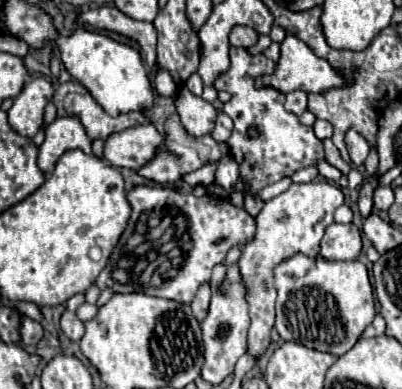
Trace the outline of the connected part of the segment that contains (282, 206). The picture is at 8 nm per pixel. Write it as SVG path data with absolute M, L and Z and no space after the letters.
M293 183L285 193L273 197L263 205L255 217L257 233L251 243L245 245L239 259L241 275L247 287L251 329L249 329L249 353L263 355L271 343L271 327L275 323L275 289L273 289L273 267L295 253L305 253L309 257L319 255L319 243L325 229L333 223L333 213L345 203L345 195L339 185L323 183Z

